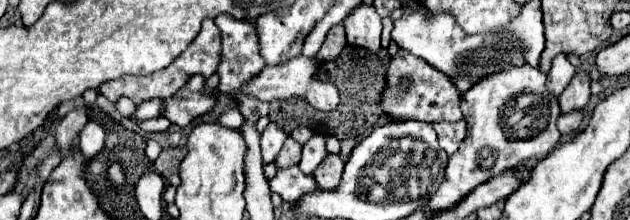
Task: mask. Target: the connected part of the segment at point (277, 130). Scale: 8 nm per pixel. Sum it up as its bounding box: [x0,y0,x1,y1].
[262,122,288,164]

